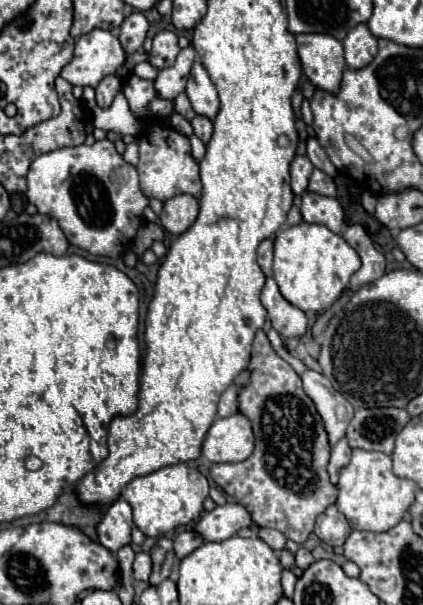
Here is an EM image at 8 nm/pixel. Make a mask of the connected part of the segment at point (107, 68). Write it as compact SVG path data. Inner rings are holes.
M93 30L75 42L75 54L59 76L65 78L69 84L95 88L105 76L115 74L123 66L123 62L125 62L125 50L119 44L119 40L109 30Z

